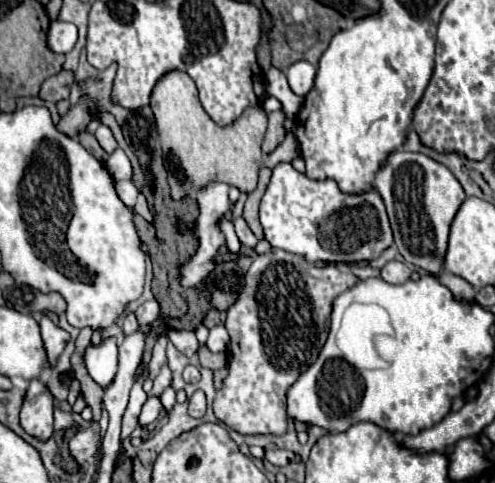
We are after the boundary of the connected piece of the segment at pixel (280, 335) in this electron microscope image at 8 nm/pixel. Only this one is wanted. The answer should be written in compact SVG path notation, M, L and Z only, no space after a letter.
M273 248L271 252L257 256L249 272L245 274L245 286L239 294L239 300L227 312L225 328L231 336L229 374L223 382L223 388L217 390L213 400L215 416L241 434L285 434L285 394L293 386L293 382L317 360L329 334L333 300L357 282L359 280L349 270L343 270L341 276L329 274L329 278L315 278L309 272L309 264L305 262L305 258L289 254L287 250Z

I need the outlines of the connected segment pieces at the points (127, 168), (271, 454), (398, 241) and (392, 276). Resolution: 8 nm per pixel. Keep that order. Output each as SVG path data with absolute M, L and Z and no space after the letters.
M117 148L109 160L105 162L109 174L115 178L115 180L129 180L131 178L131 164L129 164L129 158L125 156L125 152L121 148Z
M282 449L266 450L265 459L273 465L282 467L295 460L295 454Z
M397 150L377 172L375 188L385 202L387 216L395 236L395 246L401 252L401 256L407 262L439 276L447 252L451 220L455 218L461 202L467 198L457 178L451 174L449 168L431 160L425 154Z
M387 262L381 268L381 278L389 284L403 284L411 278L411 268L405 262Z

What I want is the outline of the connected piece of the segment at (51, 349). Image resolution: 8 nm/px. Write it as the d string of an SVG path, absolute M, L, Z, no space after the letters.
M43 316L39 324L41 324L43 342L45 342L45 348L47 348L47 354L49 354L49 362L55 364L57 358L59 358L59 354L67 346L67 340L71 336L69 336L69 332L65 332L63 328L59 328L49 316Z

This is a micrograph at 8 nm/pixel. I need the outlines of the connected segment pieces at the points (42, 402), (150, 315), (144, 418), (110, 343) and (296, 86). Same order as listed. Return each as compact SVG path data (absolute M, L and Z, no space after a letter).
M33 380L21 408L21 426L29 434L47 440L53 434L53 402L45 384Z
M153 298L153 300L143 302L143 304L137 308L135 314L137 314L137 322L139 322L141 326L151 326L151 324L159 318L161 306L159 306L159 302Z
M149 396L149 400L145 402L145 406L143 406L143 410L141 410L139 424L141 424L141 426L147 426L147 424L155 422L155 420L159 418L161 410L163 410L163 406L161 406L159 396Z
M115 338L101 340L99 344L89 342L89 346L83 352L83 364L87 372L101 388L109 388L113 384L113 378L117 374L117 358L119 348Z
M299 60L295 64L289 66L287 70L287 80L289 80L289 88L297 94L297 96L305 96L311 88L313 88L313 80L315 80L315 66Z

